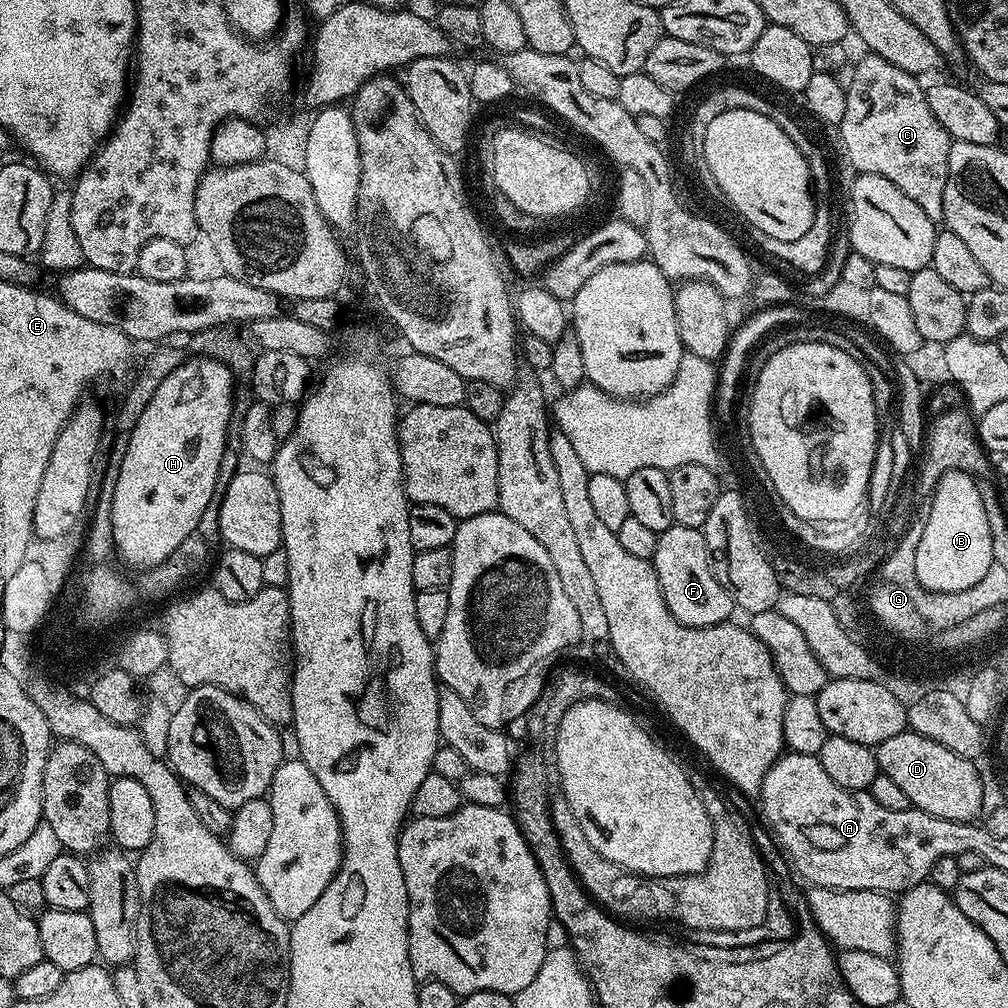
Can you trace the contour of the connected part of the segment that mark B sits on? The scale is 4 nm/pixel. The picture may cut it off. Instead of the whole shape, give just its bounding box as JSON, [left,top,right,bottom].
[916,472,991,588]

